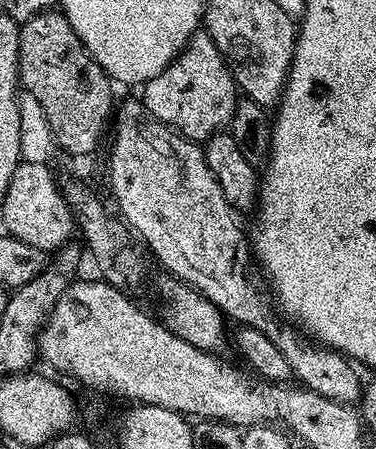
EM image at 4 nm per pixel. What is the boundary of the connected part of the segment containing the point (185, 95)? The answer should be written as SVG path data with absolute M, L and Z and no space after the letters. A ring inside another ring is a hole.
M204 29L191 36L189 44L173 58L173 63L143 84L143 91L145 110L154 119L166 123L178 135L198 145L228 128L239 100L233 72Z

